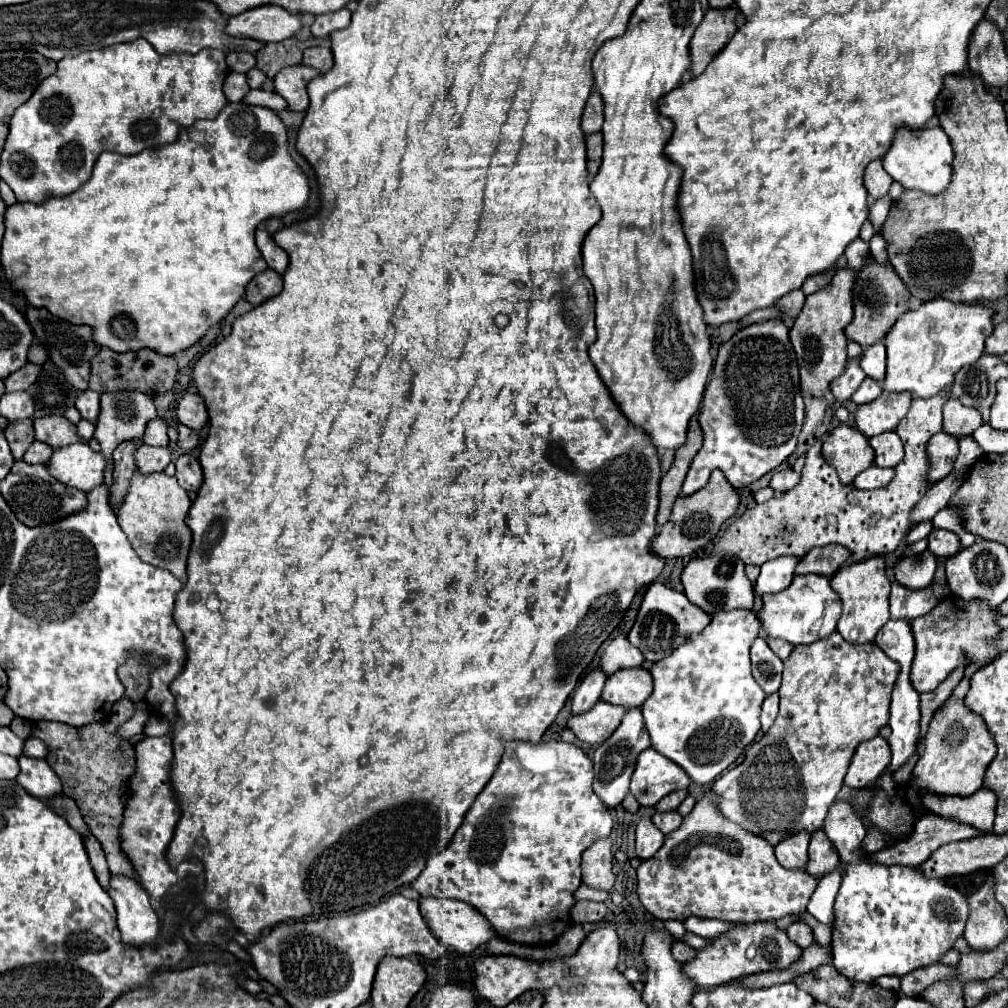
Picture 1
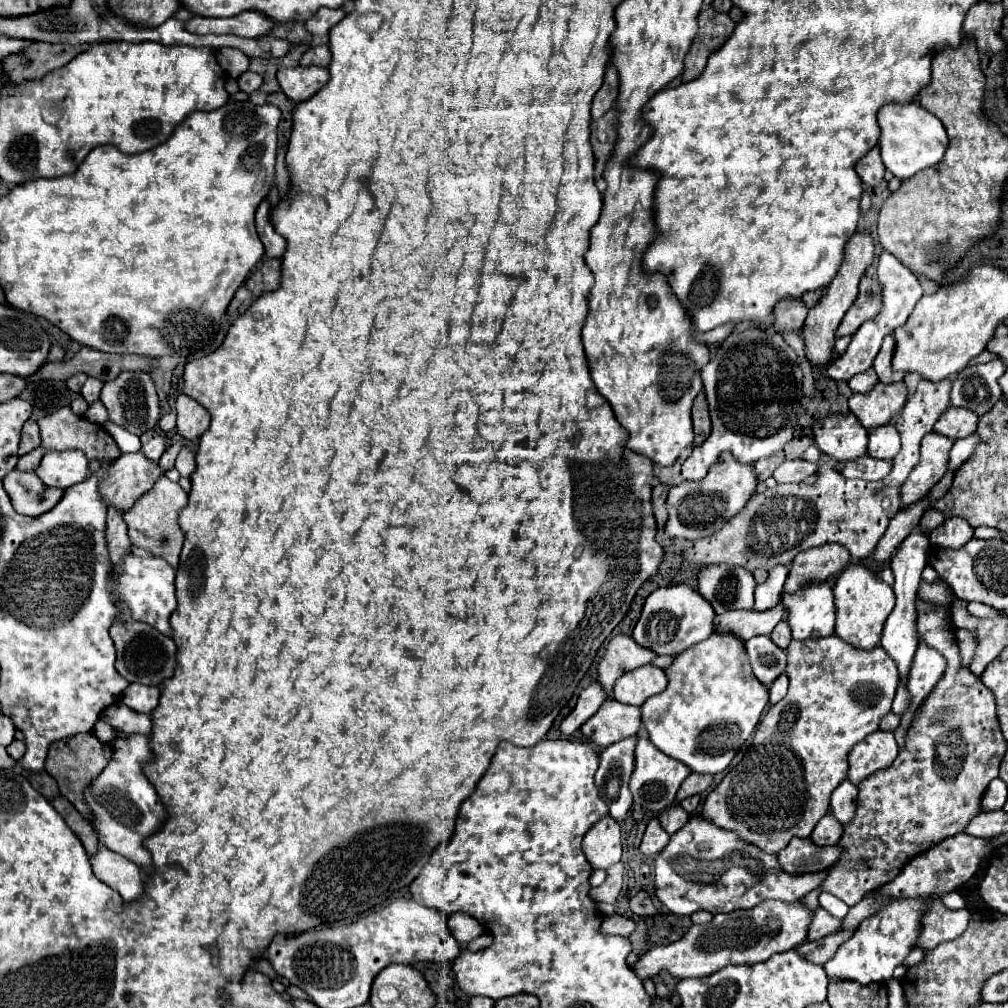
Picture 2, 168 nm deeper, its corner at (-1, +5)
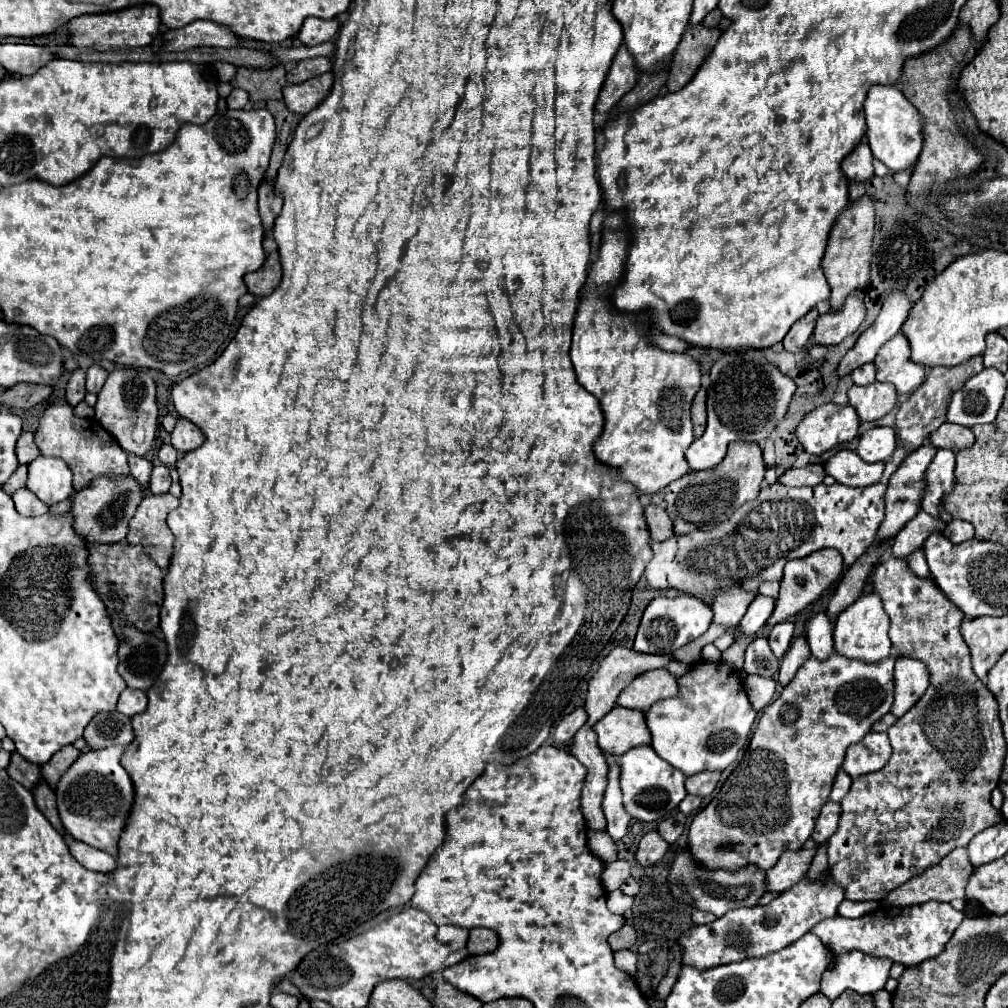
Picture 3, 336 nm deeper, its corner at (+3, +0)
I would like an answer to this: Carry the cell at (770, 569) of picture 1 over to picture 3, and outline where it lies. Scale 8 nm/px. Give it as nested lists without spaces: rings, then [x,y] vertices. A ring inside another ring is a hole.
[[[757,594],[757,596],[753,598],[753,602],[749,604],[749,608],[747,608],[747,614],[745,614],[743,620],[739,622],[739,630],[741,630],[745,636],[757,634],[757,632],[761,630],[761,626],[767,622],[767,618],[771,616],[773,606],[775,606],[775,600],[773,600],[771,596],[761,596],[761,594]]]

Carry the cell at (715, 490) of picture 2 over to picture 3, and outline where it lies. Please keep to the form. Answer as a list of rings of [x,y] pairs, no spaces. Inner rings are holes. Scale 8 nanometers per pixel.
[[[747,442],[729,444],[727,456],[713,470],[687,472],[683,478],[671,482],[665,488],[667,514],[673,520],[673,532],[677,536],[683,536],[697,528],[713,530],[717,524],[729,520],[739,506],[759,496],[763,476],[765,476],[765,464],[757,444],[747,444]]]

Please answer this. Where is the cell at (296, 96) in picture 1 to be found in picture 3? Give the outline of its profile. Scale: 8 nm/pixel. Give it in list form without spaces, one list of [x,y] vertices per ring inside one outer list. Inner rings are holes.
[[[325,72],[317,78],[309,78],[307,82],[301,82],[301,84],[287,84],[283,88],[285,106],[291,112],[307,114],[329,94],[331,86],[333,86],[333,74],[331,72]]]

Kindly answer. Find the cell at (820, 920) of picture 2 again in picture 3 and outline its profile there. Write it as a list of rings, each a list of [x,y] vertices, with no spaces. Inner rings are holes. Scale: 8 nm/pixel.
[[[931,900],[909,908],[877,908],[875,912],[855,920],[833,916],[829,920],[821,920],[817,926],[813,926],[811,932],[835,952],[861,950],[867,954],[891,958],[893,962],[901,962],[905,966],[915,966],[927,958],[937,956],[951,940],[963,918],[963,912],[953,910],[951,904]]]

